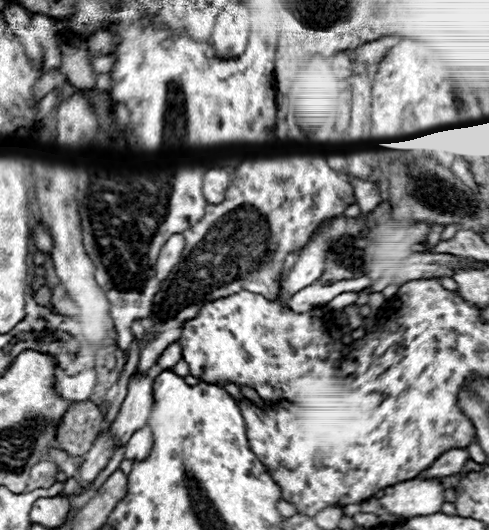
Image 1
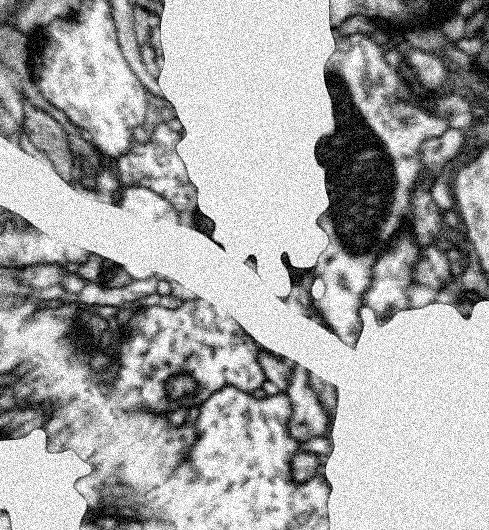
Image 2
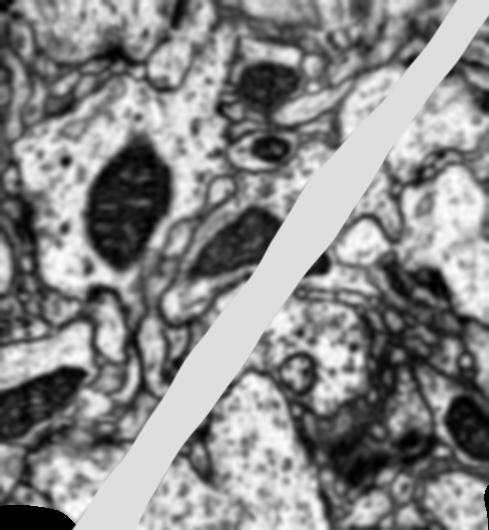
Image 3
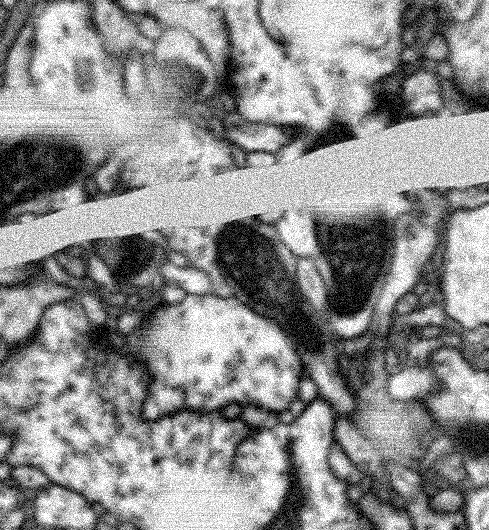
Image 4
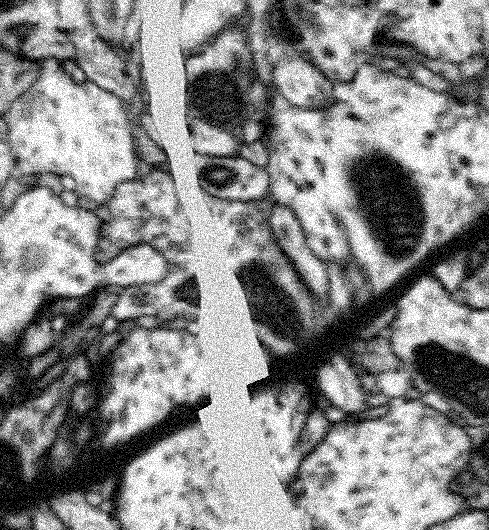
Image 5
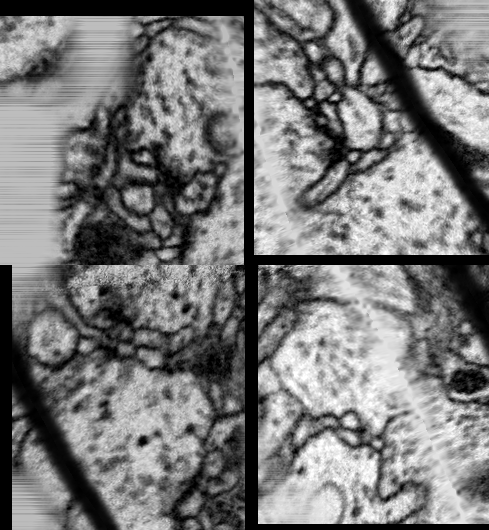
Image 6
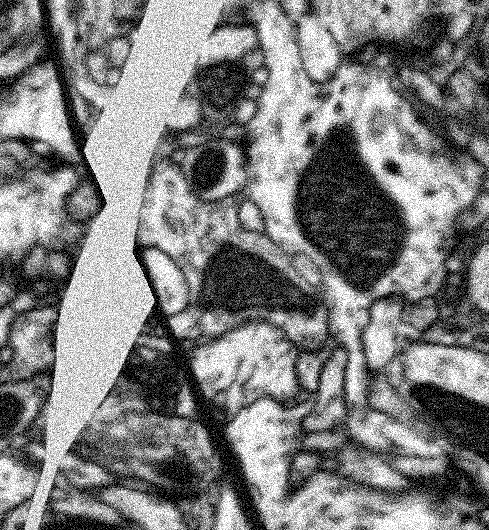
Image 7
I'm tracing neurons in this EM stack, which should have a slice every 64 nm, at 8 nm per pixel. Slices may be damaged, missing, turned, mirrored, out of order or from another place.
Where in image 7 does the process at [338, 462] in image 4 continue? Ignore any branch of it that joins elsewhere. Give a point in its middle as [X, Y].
[303, 465]

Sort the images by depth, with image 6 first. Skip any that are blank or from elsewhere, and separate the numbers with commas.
6, 5, 3, 7, 2, 1, 4

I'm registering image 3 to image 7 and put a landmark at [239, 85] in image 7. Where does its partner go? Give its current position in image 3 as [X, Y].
[252, 91]

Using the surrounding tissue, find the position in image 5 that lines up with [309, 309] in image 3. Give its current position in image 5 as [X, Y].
[177, 343]

